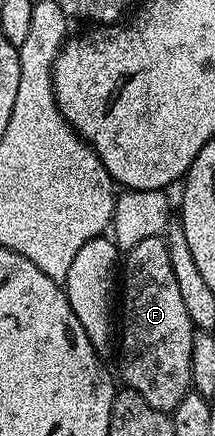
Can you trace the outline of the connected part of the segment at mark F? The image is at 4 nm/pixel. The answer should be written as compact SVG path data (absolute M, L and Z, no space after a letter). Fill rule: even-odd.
M163 236L145 238L137 246L126 249L121 264L121 312L123 308L123 384L139 392L149 406L171 414L185 398L191 388L191 355L193 338L197 331L185 310L181 299L181 289L177 286L177 277L173 275L173 266L169 262L167 241Z

